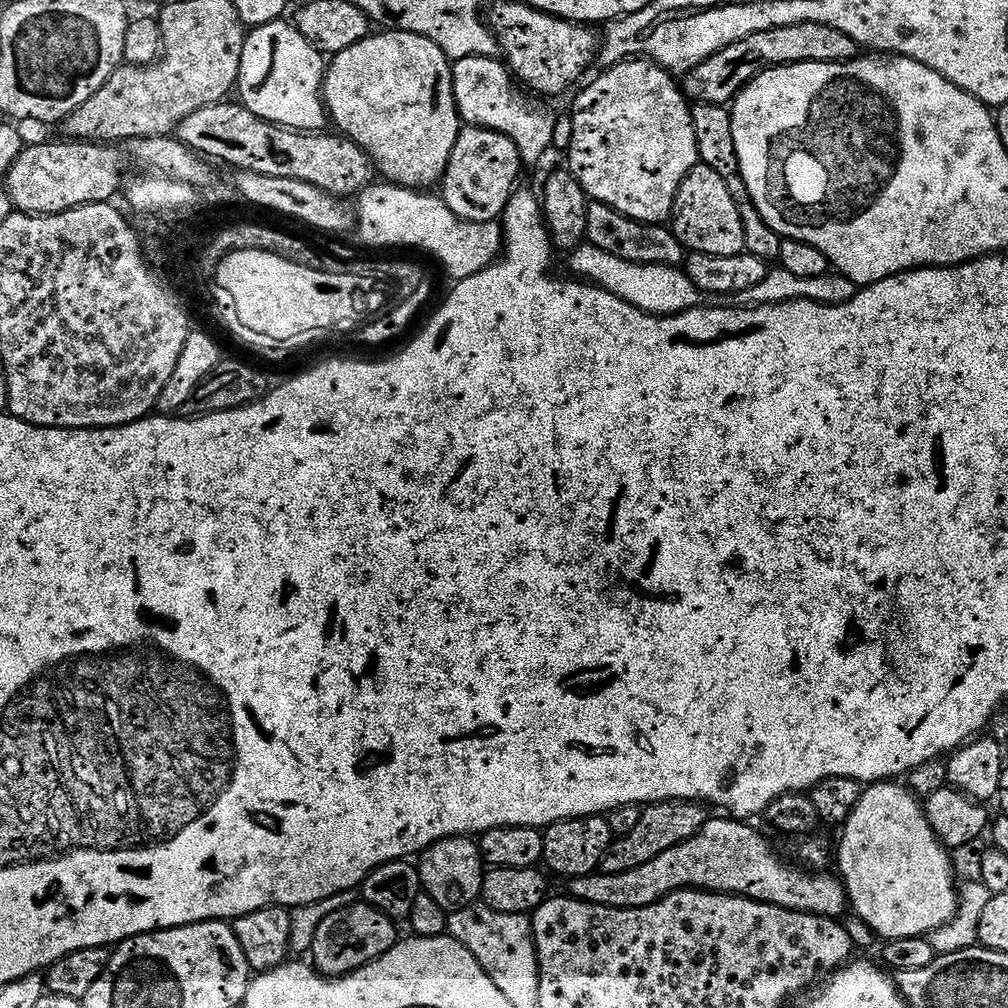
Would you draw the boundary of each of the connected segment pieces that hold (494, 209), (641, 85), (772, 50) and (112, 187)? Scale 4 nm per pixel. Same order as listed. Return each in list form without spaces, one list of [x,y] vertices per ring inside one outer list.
[[[465,127],[465,132],[461,134],[461,136],[457,135],[452,142],[452,153],[450,154],[450,158],[448,159],[448,165],[446,166],[446,170],[444,171],[442,179],[438,184],[438,196],[444,200],[446,206],[459,218],[460,220],[465,220],[474,224],[483,224],[485,226],[491,225],[491,220],[496,219],[496,221],[503,215],[504,207],[508,204],[508,200],[512,197],[514,187],[516,185],[516,175],[519,174],[520,170],[522,170],[521,158],[519,156],[519,150],[516,149],[515,144],[509,140],[507,137],[493,133],[486,129],[481,129],[479,127]]]
[[[629,58],[621,64],[605,67],[603,71],[593,84],[586,85],[577,94],[572,104],[567,175],[580,183],[581,190],[590,199],[600,203],[597,205],[611,210],[625,221],[656,224],[671,213],[678,186],[694,168],[694,141],[689,117],[680,109],[681,95],[668,88],[669,77],[651,60]]]
[[[795,24],[786,28],[777,28],[759,36],[750,36],[739,40],[710,58],[706,58],[697,68],[691,68],[683,77],[683,95],[696,100],[700,106],[727,105],[736,99],[741,88],[746,87],[752,79],[767,68],[781,68],[787,64],[834,64],[845,60],[855,60],[858,45],[840,32],[822,28],[819,24]]]
[[[64,142],[25,147],[13,162],[6,177],[6,187],[15,211],[29,216],[58,216],[87,204],[103,204],[121,191],[120,171],[124,156],[119,147],[99,142]]]

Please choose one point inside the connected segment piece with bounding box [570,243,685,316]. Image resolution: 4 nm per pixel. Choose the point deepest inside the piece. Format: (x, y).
(649, 287)

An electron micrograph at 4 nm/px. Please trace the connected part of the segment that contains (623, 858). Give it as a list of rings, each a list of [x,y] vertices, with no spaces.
[[[669,802],[645,807],[640,812],[640,821],[619,838],[613,839],[612,849],[603,853],[599,871],[605,876],[622,874],[658,858],[658,854],[666,854],[666,850],[686,842],[702,827],[706,819],[704,812],[705,809],[694,802]]]

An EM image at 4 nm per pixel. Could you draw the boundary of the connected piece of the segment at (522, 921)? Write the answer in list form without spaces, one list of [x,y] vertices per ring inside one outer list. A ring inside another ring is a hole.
[[[472,910],[451,913],[446,920],[447,935],[479,964],[480,971],[491,981],[501,997],[509,1001],[535,1001],[538,969],[534,945],[530,939],[529,917],[488,914],[483,920],[474,913]]]

